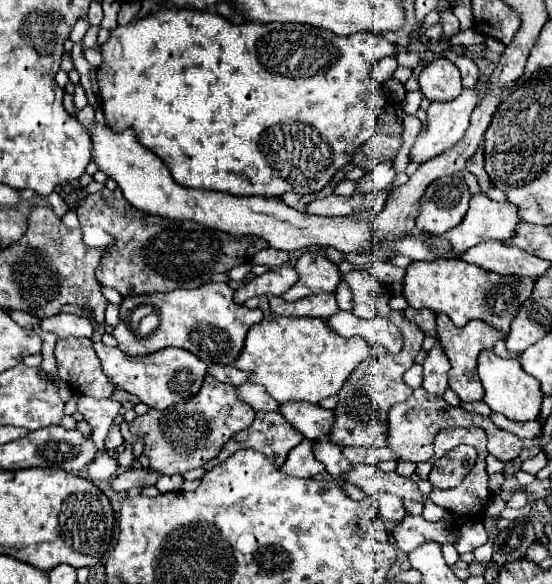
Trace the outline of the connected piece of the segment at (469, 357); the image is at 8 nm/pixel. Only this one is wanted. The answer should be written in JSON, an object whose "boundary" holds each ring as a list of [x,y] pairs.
{"boundary":[[[439,313],[437,315],[437,337],[439,337],[441,345],[445,347],[449,361],[451,361],[449,387],[461,397],[461,401],[481,401],[485,391],[483,391],[483,385],[477,375],[477,357],[483,349],[493,349],[499,339],[505,339],[505,333],[493,329],[491,325],[487,325],[479,319],[471,319],[463,329],[459,329],[453,325],[453,321],[445,313]]]}

